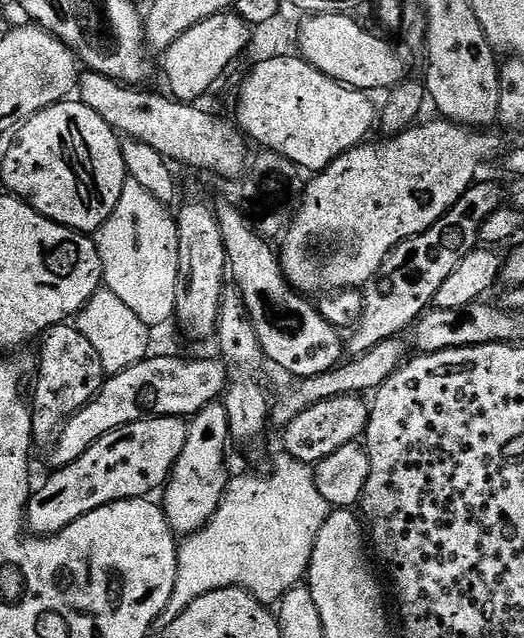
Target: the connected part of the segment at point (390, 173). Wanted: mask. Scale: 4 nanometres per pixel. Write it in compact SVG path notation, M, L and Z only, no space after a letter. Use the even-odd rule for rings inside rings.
M445 119L437 120L438 121L423 120L417 127L405 129L398 137L379 140L379 145L370 145L371 143L357 145L354 149L349 149L347 153L337 157L327 169L309 178L308 184L305 186L300 198L300 204L297 206L294 214L294 220L290 222L290 228L286 230L280 241L280 244L282 244L282 249L280 245L282 275L293 289L298 290L298 292L303 295L311 295L310 293L316 292L317 289L324 288L325 285L331 285L334 291L361 290L373 279L376 275L376 271L380 271L384 259L388 259L390 252L399 245L400 242L406 241L409 237L420 235L424 231L428 231L428 227L435 225L435 223L468 192L470 186L475 184L476 178L479 176L479 174L477 175L478 168L480 168L485 161L490 161L497 155L498 148L502 145L501 139L498 138L496 134L490 133L494 131L471 131L467 126L456 125L453 121L447 121Z

